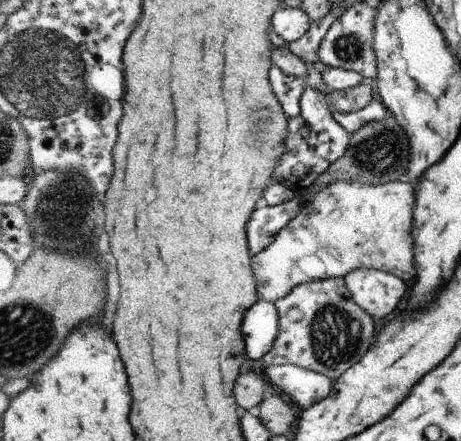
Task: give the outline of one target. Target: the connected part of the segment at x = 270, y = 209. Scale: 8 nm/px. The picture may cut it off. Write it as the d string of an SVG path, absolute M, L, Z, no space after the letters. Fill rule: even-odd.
M296 195L288 202L258 208L256 216L252 216L252 224L248 224L248 244L252 244L252 254L258 254L270 246L275 236L299 214L303 203L300 195Z

